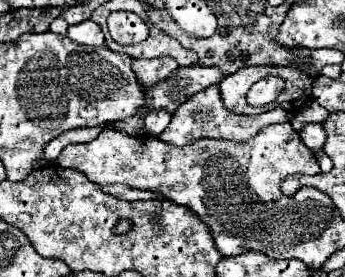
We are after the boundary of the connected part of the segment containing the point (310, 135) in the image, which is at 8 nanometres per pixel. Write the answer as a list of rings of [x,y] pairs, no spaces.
[[[312,123],[300,131],[300,139],[306,143],[306,147],[310,147],[314,153],[318,153],[318,151],[322,151],[322,147],[326,143],[326,131],[322,125]]]

